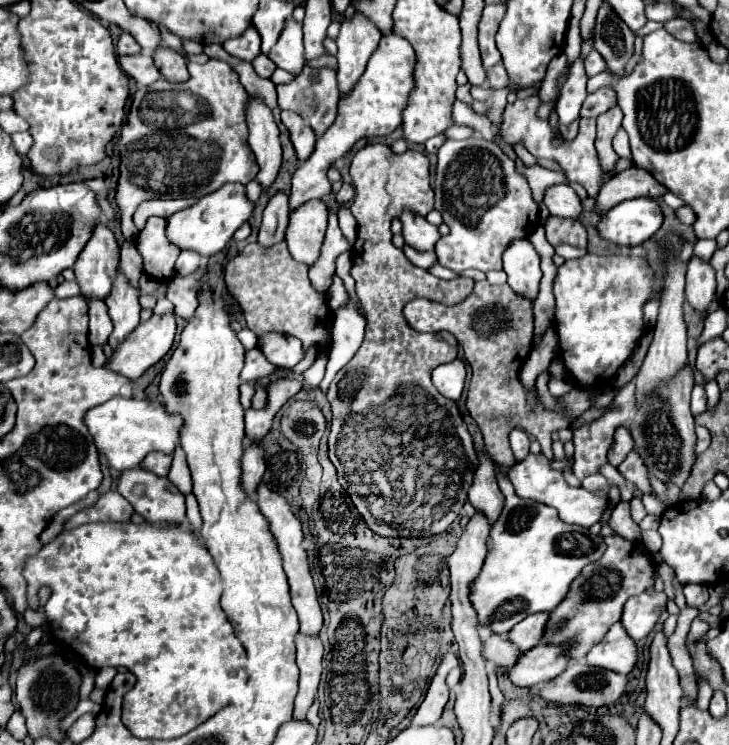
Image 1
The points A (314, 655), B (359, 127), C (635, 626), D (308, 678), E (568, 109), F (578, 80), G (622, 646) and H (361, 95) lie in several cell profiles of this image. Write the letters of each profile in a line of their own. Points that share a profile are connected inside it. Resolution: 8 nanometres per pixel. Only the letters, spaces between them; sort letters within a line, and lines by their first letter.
A D
B H
C
E F
G

